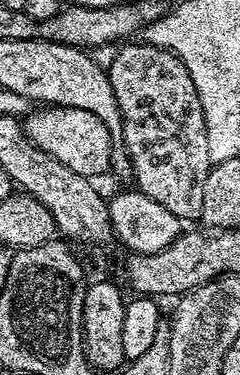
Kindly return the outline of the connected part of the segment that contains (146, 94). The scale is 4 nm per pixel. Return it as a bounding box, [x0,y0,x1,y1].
[107,42,213,222]

